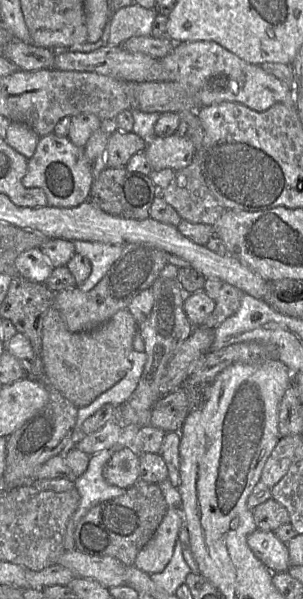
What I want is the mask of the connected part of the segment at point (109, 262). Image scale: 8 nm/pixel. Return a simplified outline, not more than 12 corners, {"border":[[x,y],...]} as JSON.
{"border":[[73,241],[75,252],[91,263],[91,273],[76,286],[93,289],[120,257],[123,246]]}

